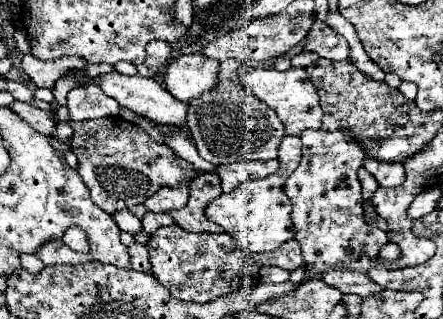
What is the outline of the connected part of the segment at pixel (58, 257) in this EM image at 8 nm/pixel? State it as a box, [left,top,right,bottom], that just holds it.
[36,240,92,264]

